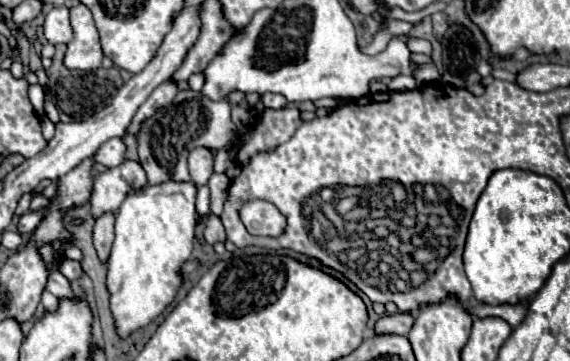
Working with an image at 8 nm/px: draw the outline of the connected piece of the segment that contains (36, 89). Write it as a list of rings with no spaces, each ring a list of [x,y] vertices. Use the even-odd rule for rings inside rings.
[[[31,84],[31,86],[29,86],[29,100],[31,100],[35,112],[37,112],[39,116],[43,116],[43,114],[45,114],[45,112],[43,112],[43,100],[45,100],[45,94],[43,94],[43,88],[41,88],[39,84]]]

